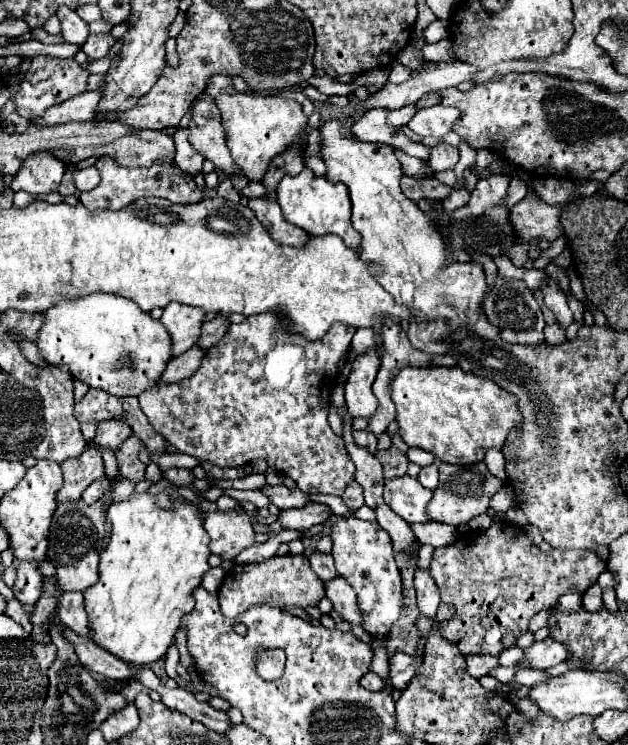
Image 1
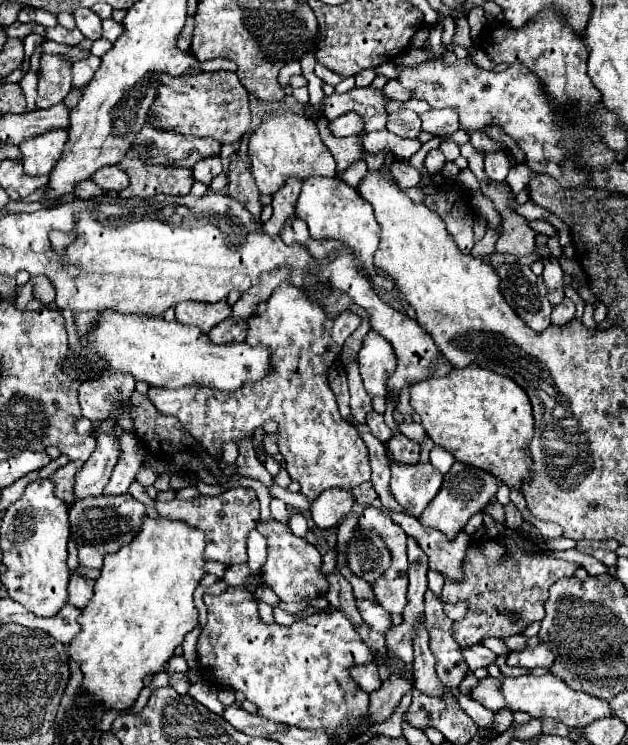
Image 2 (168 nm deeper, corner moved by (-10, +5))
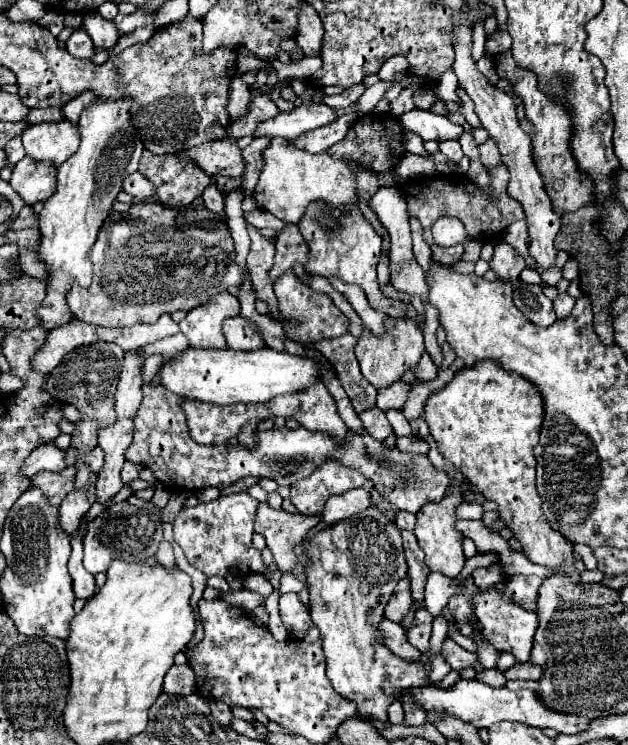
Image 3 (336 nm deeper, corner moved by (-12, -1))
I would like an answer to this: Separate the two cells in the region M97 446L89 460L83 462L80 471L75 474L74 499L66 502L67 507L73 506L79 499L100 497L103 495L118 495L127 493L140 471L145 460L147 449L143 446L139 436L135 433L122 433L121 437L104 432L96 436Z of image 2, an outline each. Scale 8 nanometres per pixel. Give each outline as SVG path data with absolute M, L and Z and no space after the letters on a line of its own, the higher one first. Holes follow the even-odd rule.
M100 432L96 441L94 453L75 474L74 499L65 503L67 507L73 506L79 499L103 496L104 488L116 467L121 453L121 437Z
M135 433L121 434L121 453L103 495L127 493L145 460L147 449Z

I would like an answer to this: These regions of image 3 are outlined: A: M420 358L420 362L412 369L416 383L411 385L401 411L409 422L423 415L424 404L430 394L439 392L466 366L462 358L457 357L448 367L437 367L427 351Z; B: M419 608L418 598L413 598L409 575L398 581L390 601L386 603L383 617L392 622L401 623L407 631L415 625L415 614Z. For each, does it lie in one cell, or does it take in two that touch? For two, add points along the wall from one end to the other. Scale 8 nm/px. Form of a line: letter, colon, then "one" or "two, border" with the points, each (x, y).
A: two, border (440, 367), (434, 378), (416, 383)
B: two, border (414, 598), (400, 619), (401, 622)

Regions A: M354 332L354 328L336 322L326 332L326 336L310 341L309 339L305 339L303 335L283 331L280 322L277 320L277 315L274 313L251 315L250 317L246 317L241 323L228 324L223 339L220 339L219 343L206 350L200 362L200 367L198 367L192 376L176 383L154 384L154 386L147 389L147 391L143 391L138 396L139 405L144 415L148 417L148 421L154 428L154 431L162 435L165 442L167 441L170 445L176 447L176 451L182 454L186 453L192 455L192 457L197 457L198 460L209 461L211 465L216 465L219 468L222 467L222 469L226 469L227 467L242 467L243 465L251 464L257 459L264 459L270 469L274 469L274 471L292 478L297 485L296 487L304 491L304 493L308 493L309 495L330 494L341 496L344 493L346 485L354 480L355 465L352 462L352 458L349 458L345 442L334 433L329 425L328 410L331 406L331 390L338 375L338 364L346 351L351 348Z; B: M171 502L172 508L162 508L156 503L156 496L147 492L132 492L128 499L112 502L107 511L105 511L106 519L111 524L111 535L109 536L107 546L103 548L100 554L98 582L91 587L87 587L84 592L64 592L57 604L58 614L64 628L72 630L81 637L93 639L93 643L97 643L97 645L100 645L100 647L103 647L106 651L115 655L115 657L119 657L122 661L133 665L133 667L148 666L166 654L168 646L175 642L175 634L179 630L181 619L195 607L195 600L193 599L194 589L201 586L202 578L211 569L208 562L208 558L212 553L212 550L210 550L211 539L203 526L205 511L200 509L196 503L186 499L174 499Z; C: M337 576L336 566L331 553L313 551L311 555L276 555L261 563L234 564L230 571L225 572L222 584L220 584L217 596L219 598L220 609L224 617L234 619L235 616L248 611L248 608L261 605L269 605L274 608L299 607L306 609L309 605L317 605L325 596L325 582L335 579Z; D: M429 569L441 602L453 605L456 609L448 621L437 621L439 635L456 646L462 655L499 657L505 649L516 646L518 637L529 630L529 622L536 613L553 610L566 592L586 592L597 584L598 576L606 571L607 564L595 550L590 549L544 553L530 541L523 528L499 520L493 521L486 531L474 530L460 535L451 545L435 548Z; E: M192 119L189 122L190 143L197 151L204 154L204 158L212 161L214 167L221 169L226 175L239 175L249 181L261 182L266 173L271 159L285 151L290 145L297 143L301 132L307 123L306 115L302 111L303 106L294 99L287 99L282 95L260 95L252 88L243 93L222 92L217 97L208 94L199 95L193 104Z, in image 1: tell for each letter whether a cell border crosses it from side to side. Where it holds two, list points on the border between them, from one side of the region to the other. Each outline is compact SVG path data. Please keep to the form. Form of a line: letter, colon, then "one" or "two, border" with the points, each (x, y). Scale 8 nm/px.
A: one
B: two, border (83, 592), (84, 608), (87, 612), (87, 621), (92, 638)
C: two, border (307, 556), (311, 569), (324, 582)
D: one
E: two, border (215, 98), (226, 146), (245, 176)

